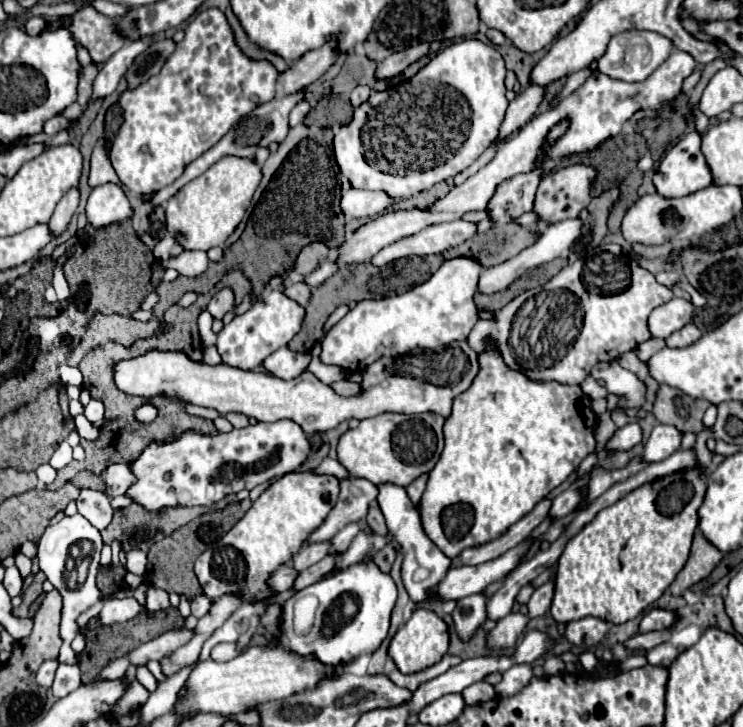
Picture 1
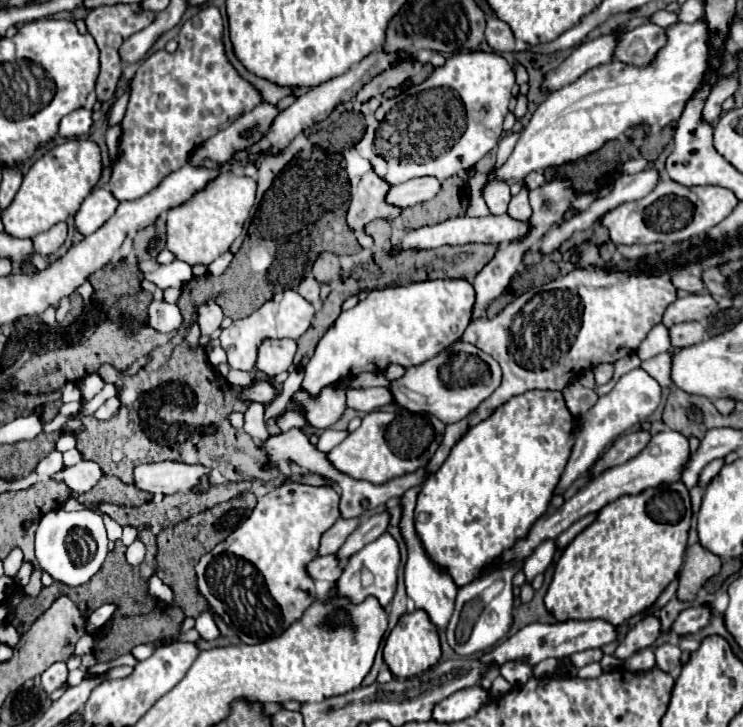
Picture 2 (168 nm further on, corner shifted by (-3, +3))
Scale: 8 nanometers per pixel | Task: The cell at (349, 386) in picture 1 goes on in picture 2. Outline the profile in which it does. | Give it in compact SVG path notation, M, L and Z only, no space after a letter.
M347 388L347 406L361 410L361 412L375 412L383 406L393 406L393 394L389 388L365 388L365 390L353 390Z

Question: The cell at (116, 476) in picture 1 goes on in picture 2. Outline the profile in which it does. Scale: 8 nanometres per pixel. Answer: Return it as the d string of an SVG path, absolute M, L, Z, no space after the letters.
M157 462L141 464L133 472L135 486L151 494L175 494L189 492L201 484L205 476L211 476L211 468L201 464L181 464L181 462Z

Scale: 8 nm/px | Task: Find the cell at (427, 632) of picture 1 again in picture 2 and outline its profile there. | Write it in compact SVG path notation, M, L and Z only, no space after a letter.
M415 610L413 614L403 614L383 646L383 660L393 672L393 676L399 678L411 678L421 674L431 666L435 666L439 658L441 658L441 644L439 644L437 628L433 626L433 622L423 610Z

